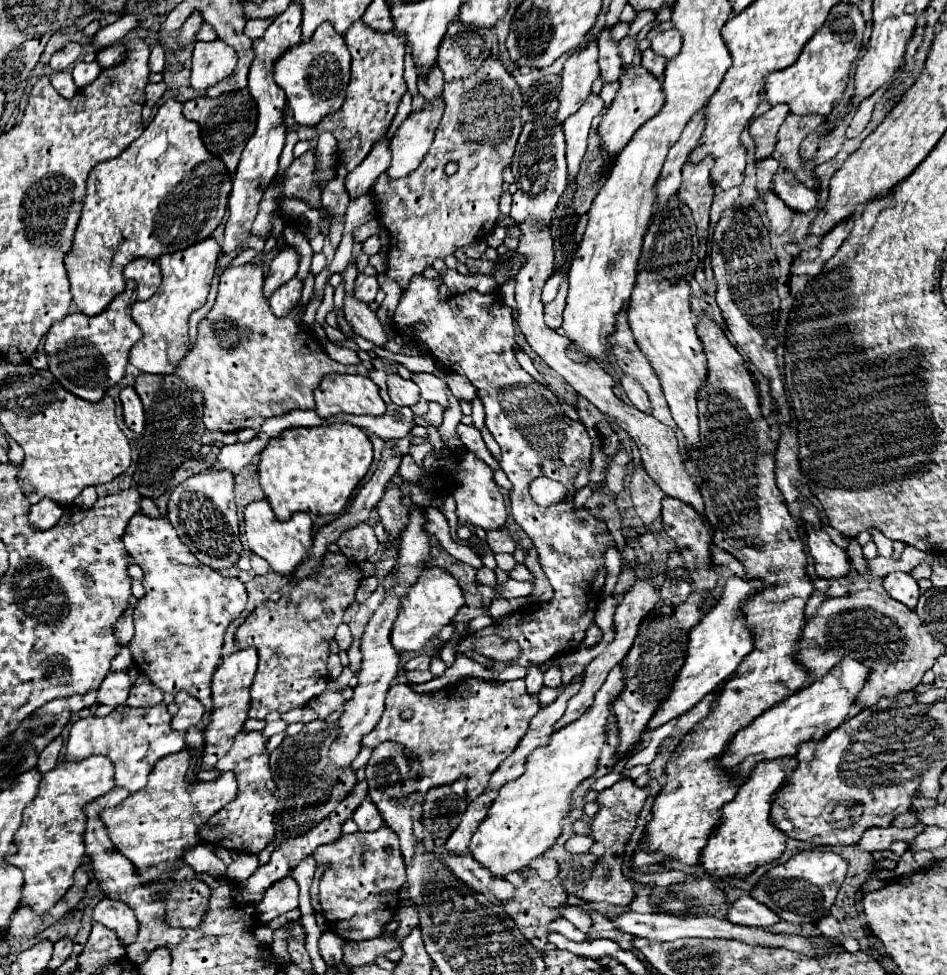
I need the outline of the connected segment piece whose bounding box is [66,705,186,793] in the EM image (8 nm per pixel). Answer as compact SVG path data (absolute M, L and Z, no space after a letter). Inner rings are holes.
M122 705L122 707L116 707L106 717L92 715L86 719L78 719L72 723L72 729L68 735L66 759L76 761L88 755L106 755L116 767L116 773L114 773L116 787L136 793L146 785L148 773L152 771L152 765L158 759L186 749L186 733L172 731L170 719L172 715L164 705L154 705L146 709Z

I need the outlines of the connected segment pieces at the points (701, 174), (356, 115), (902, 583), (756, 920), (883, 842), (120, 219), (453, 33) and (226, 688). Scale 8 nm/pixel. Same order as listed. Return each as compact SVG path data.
M711 155L700 163L686 163L682 167L682 185L678 189L678 197L690 207L692 217L698 227L700 241L708 239L708 215L714 197L714 187L710 181L710 169L714 165Z
M358 21L354 23L354 27L348 29L346 45L352 55L346 101L334 115L326 115L326 119L316 123L314 129L316 131L328 129L334 133L338 141L340 163L346 167L346 171L352 171L364 161L372 145L386 135L398 111L402 95L406 93L406 83L402 77L406 41L400 35L394 35L392 31L376 33L370 27L366 27L362 21Z
M902 571L888 573L884 577L884 589L892 599L904 603L910 609L914 609L918 603L920 589L918 589L918 583L910 577L910 573L902 573Z
M750 895L738 897L730 911L728 911L728 921L736 925L752 925L752 927L770 927L778 921L778 915L770 911L766 905L758 903Z
M922 823L918 825L912 825L912 827L904 827L904 829L898 829L898 827L872 827L870 831L866 831L866 835L860 839L858 847L864 849L864 851L884 851L890 847L892 841L904 841L908 845L914 843L914 839L924 831Z
M168 99L160 105L158 113L136 141L132 141L118 157L98 163L88 175L86 199L74 233L74 243L64 259L78 311L86 315L102 313L108 303L124 291L126 283L122 269L132 259L158 259L164 253L180 251L200 239L210 237L224 217L230 189L230 173L218 157L206 151L200 137L200 127L182 115L182 103Z
M460 21L450 23L446 39L438 51L438 67L444 73L444 81L452 83L466 79L466 75L478 71L490 55L492 41L494 35L490 29L480 29Z
M248 647L244 651L236 651L230 657L224 657L220 667L216 669L214 677L212 677L212 715L210 715L210 723L204 727L204 749L202 749L202 763L200 767L204 771L214 769L218 759L224 757L228 753L228 749L232 747L232 739L238 731L242 731L244 721L248 719L246 711L250 707L250 685L252 679L256 675L256 665L258 665L258 655L254 647Z

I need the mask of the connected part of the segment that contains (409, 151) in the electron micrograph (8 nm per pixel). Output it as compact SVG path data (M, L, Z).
M440 97L434 103L426 103L422 111L410 113L408 119L398 127L390 141L392 163L386 169L386 175L390 179L402 179L420 165L430 149L436 127L440 125L442 111L444 101Z

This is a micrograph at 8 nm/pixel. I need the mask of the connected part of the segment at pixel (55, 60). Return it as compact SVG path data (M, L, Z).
M66 43L60 51L56 51L56 53L52 55L50 67L56 69L56 71L66 69L68 65L72 65L72 63L80 57L80 53L82 53L84 47L86 47L86 45L82 45L82 43Z

